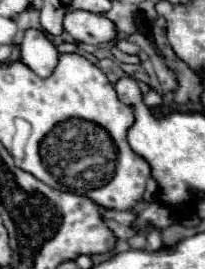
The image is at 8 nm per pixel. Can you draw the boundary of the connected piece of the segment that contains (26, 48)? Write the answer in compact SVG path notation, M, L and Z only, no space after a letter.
M28 29L20 45L20 61L26 63L38 77L48 77L58 65L58 51L44 31Z

